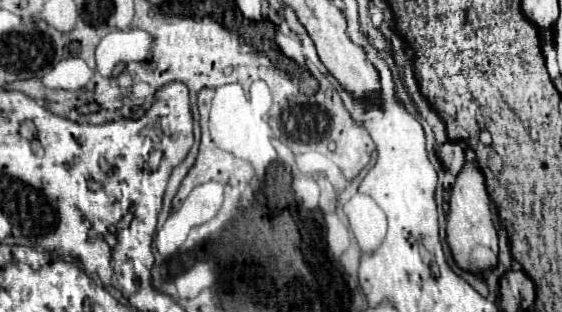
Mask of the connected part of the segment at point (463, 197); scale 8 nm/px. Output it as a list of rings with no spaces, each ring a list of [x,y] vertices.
[[[465,162],[461,172],[457,174],[457,180],[451,188],[451,200],[449,200],[449,214],[447,214],[447,242],[453,252],[455,262],[461,268],[471,268],[471,250],[475,246],[489,246],[493,252],[497,252],[497,230],[491,220],[489,210],[489,194],[485,188],[485,178],[481,174],[481,168],[475,162]]]

